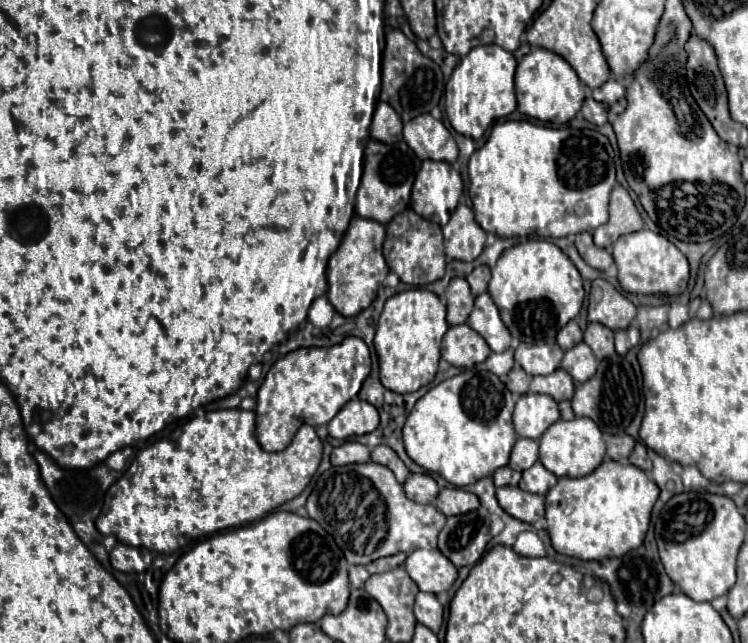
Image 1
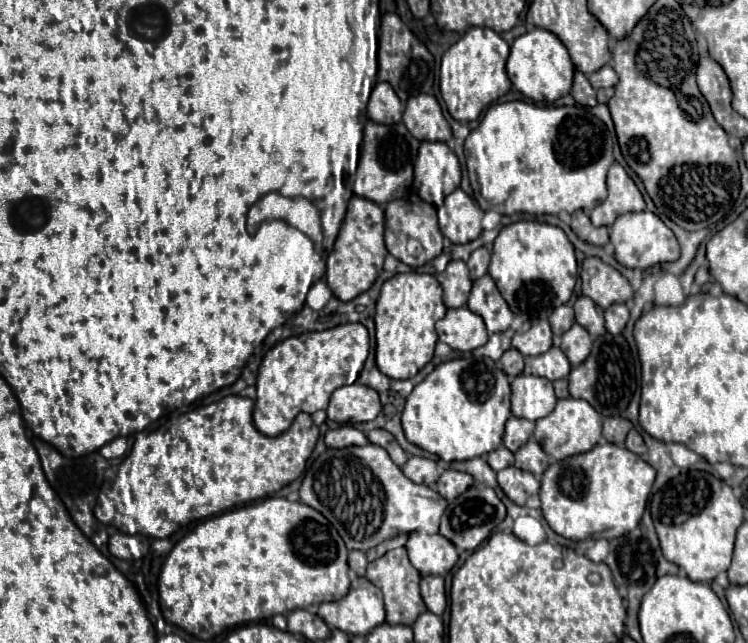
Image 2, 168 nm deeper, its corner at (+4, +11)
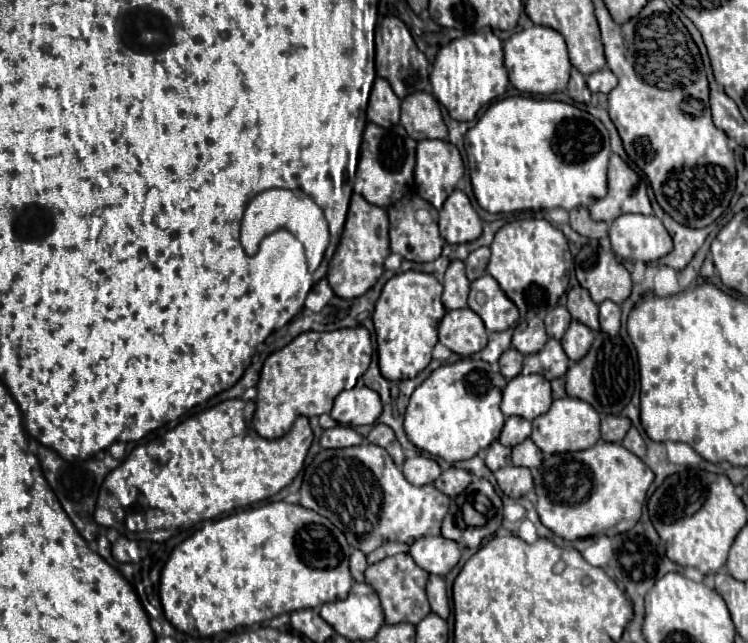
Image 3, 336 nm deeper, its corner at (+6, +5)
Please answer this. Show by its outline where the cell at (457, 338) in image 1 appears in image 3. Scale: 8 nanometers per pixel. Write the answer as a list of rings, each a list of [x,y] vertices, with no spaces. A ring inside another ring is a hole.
[[[449,310],[439,324],[439,342],[461,356],[471,356],[487,346],[487,330],[473,310]]]

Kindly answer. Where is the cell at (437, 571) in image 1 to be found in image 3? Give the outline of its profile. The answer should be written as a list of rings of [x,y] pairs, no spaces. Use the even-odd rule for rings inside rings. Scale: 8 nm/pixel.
[[[425,536],[415,540],[409,554],[425,572],[439,574],[439,576],[449,574],[449,570],[461,558],[459,544],[443,536]]]

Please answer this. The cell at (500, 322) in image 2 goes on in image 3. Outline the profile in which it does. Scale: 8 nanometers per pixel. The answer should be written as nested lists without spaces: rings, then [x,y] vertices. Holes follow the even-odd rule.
[[[483,274],[471,284],[469,308],[481,316],[489,332],[507,330],[519,318],[517,306],[505,298],[505,292],[491,274]]]

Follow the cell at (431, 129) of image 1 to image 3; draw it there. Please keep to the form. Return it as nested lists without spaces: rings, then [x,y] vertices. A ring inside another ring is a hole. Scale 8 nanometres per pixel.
[[[413,92],[401,102],[401,126],[413,140],[447,140],[447,126],[441,118],[439,102],[427,92]]]

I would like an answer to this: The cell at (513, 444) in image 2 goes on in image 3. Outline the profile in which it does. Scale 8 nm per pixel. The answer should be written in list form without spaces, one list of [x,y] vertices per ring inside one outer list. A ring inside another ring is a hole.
[[[509,416],[505,420],[505,426],[501,430],[501,436],[499,436],[499,442],[503,446],[517,446],[519,442],[523,442],[525,438],[531,436],[531,422],[525,420],[525,418],[517,418],[517,416]]]

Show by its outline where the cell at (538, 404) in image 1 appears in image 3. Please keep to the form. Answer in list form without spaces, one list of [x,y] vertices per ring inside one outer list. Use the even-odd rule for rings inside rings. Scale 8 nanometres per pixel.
[[[541,374],[515,376],[507,382],[503,390],[501,412],[505,416],[523,416],[533,420],[545,414],[551,406],[551,386]]]

